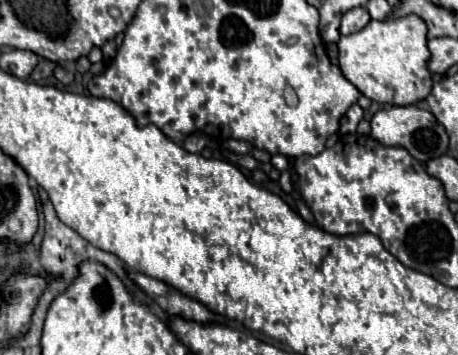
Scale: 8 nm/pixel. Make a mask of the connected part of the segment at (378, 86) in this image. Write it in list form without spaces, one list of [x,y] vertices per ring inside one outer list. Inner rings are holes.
[[[418,16],[388,18],[384,22],[370,20],[364,30],[340,36],[340,70],[360,90],[380,104],[408,106],[424,100],[432,88],[432,76],[426,70],[430,52],[426,48],[426,24]]]

